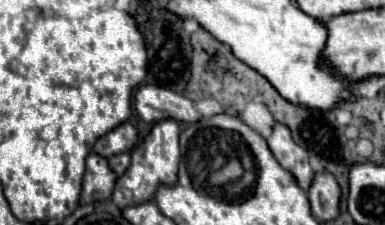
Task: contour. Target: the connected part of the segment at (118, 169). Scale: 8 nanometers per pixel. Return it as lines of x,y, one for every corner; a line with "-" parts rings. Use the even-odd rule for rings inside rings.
121,153
121,155
115,155
109,159
109,165
111,169
117,173
117,175
123,175
129,167
129,153

